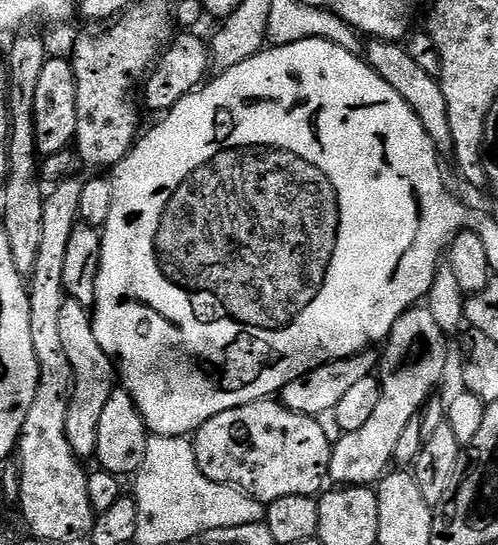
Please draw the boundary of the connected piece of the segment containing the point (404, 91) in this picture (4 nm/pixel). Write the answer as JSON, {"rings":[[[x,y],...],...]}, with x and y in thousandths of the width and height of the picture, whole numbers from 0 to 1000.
{"rings":[[[745,72],[733,83],[731,108],[749,132],[763,136],[763,143],[771,143],[771,150],[779,150],[779,158],[787,158],[787,165],[795,165],[795,172],[803,172],[803,180],[811,180],[819,194],[827,194],[835,217],[843,217],[843,231],[851,231],[851,239],[880,270],[882,281],[910,281],[908,246],[900,233],[900,194],[892,187],[888,160],[880,156],[880,141],[859,136],[827,106],[817,83],[807,77]]]}

